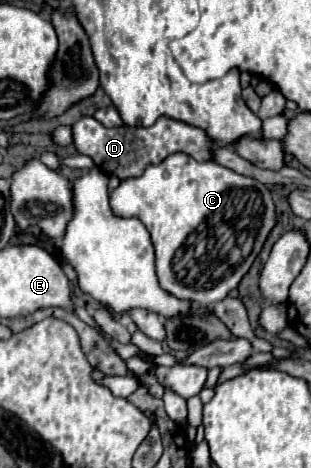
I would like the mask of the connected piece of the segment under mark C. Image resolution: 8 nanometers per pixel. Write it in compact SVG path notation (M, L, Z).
M172 154L162 164L148 166L142 176L122 180L110 194L110 208L122 218L138 218L146 226L156 250L156 274L160 286L192 304L214 304L224 300L248 272L276 224L274 202L264 184L216 162L198 162L188 154Z

